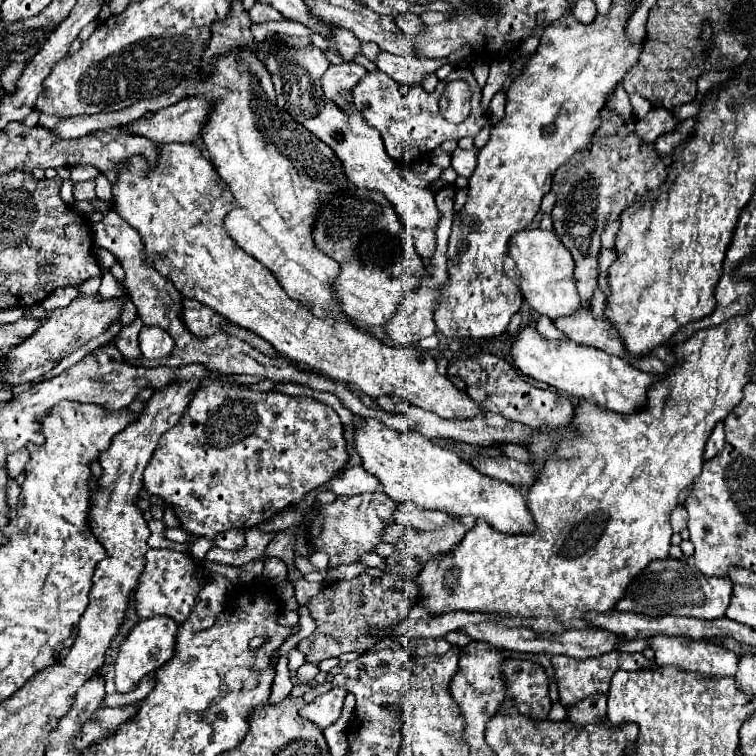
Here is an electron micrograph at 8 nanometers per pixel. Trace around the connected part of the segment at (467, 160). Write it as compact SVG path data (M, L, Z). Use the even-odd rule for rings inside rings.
M457 147L453 157L451 157L451 167L457 171L461 177L469 177L477 165L477 150L463 150Z

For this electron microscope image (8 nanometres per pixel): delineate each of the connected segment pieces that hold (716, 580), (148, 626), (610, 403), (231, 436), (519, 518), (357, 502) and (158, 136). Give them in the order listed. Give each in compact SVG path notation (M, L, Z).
M681 559L651 561L627 587L625 597L615 605L617 611L635 611L643 615L685 615L699 619L725 617L733 583L727 577L705 577L695 565Z
M151 617L151 619L139 621L131 629L127 639L119 647L117 661L115 661L115 689L117 689L117 693L133 691L145 675L155 673L175 655L175 633L177 633L177 625L169 617Z
M523 327L511 343L511 357L515 367L541 383L547 383L559 391L569 393L571 397L585 397L593 399L599 407L617 411L617 413L633 413L645 405L647 389L653 381L657 381L657 375L645 373L637 367L633 367L627 359L607 355L601 349L587 347L573 343L569 339L551 341L537 333L535 327Z
M211 383L203 389L197 391L197 397L193 399L193 405L189 405L189 413L169 431L165 431L159 439L159 445L145 469L145 477L143 477L143 487L149 491L149 495L161 497L165 503L169 501L169 505L173 507L181 527L185 531L189 531L191 535L197 537L207 537L207 539L215 539L217 533L227 531L227 529L251 529L261 525L263 521L269 521L271 517L275 517L277 513L285 511L285 507L291 507L295 503L299 503L303 499L305 493L317 489L319 485L327 483L333 475L337 475L339 471L343 471L345 463L351 459L351 455L347 453L347 441L343 437L343 425L341 419L337 417L337 413L325 405L319 403L311 397L291 397L279 391L269 391L269 393L257 393L251 391L247 385L225 385L225 383Z
M359 419L355 423L353 449L361 457L365 471L381 481L383 491L393 501L413 501L423 509L485 519L503 533L531 533L535 529L525 495L517 487L485 477L457 453L435 445L421 433L403 433L385 427L377 419Z
M383 491L363 493L355 497L339 496L335 503L321 505L321 531L313 535L313 549L329 555L329 567L337 567L343 563L357 563L363 553L371 553L377 543L381 543L381 533L393 521L393 503Z
M183 99L151 117L141 117L119 129L155 143L193 143L209 117L209 103L209 99Z

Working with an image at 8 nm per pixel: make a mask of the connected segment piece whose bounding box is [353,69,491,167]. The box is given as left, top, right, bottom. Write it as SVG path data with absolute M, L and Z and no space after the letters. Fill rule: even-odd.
M453 69L447 75L447 79L439 81L439 85L437 85L437 89L433 93L427 93L421 85L401 85L401 83L393 81L391 77L385 77L385 73L373 71L373 73L367 73L355 85L355 89L353 89L353 105L361 111L365 121L381 133L387 155L395 163L401 163L403 167L415 165L415 159L419 159L421 155L425 155L431 149L439 147L447 139L459 141L461 137L475 137L483 127L491 125L491 117L485 115L483 109L481 109L481 87L477 85L477 81L475 81L475 77L473 77L473 73L469 69ZM453 79L467 81L471 91L473 91L471 115L459 125L447 123L439 113L439 97L441 97L445 85L449 81L453 81Z

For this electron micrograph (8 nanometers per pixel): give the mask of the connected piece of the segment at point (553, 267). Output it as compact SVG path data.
M523 229L515 233L509 241L509 257L517 263L523 279L521 279L521 293L525 301L541 315L551 319L573 315L581 307L581 297L577 293L573 269L575 261L569 249L557 239L553 231L543 229Z

